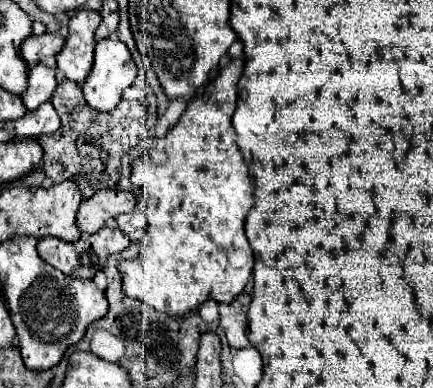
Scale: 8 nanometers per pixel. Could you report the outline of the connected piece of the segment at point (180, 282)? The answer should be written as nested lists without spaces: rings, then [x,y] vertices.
[[[241,58],[221,66],[213,92],[195,96],[179,122],[163,138],[151,138],[147,152],[131,164],[133,184],[147,192],[147,236],[139,258],[119,260],[117,268],[123,276],[123,292],[159,312],[181,316],[209,298],[231,302],[251,278],[253,250],[243,224],[253,194],[231,126],[241,72]]]

